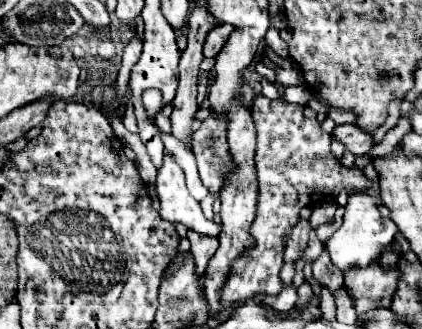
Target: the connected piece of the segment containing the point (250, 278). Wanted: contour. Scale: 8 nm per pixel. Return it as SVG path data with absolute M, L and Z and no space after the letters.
M257 94L251 104L251 114L257 126L255 164L259 174L257 218L251 226L251 236L257 248L247 250L235 264L221 290L221 302L229 306L237 300L247 300L253 294L279 294L279 270L283 266L283 238L299 222L299 212L305 206L315 206L321 200L337 198L339 192L363 192L373 184L359 168L345 168L331 154L331 136L319 128L317 120L303 116L301 104L283 104Z

